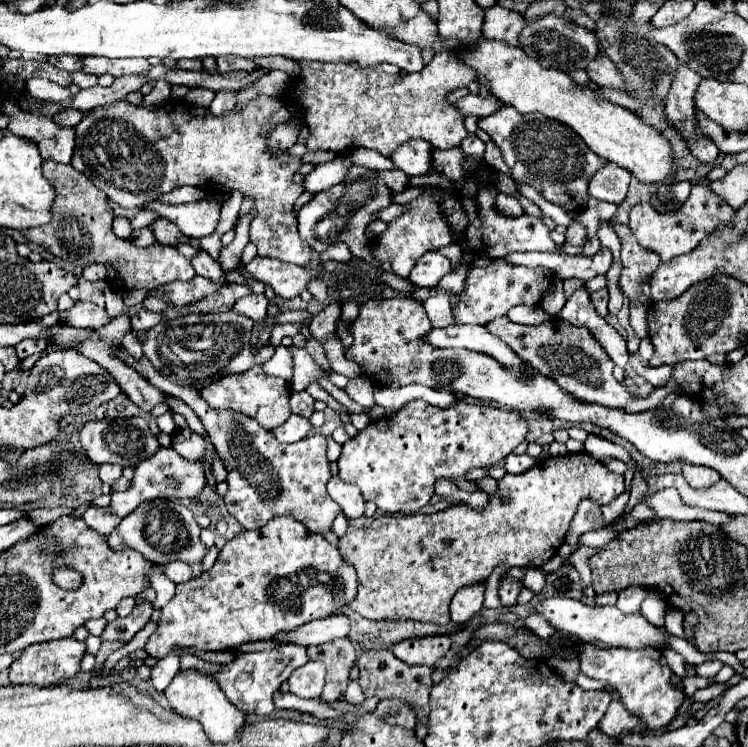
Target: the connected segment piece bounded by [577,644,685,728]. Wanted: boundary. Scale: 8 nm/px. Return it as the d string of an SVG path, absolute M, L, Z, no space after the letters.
M579 644L577 650L579 670L595 680L603 680L613 684L619 694L621 702L629 710L631 716L639 718L641 724L649 728L663 728L667 726L677 710L685 700L685 690L675 686L671 676L671 668L661 650L631 650L631 648L597 648L593 644Z

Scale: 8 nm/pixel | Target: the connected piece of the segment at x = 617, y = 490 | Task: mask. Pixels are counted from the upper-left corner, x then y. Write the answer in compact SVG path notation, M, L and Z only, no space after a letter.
M575 452L555 458L549 456L523 474L505 474L501 480L497 480L497 492L489 496L487 506L481 510L459 502L435 514L379 516L365 528L349 526L347 534L339 542L339 554L343 562L355 568L359 582L357 596L349 602L349 608L369 620L411 618L419 622L449 624L449 602L459 588L485 582L491 576L493 568L501 562L519 568L543 566L565 542L569 524L583 498L589 498L597 504L609 504L623 492L623 476L613 474L591 454Z

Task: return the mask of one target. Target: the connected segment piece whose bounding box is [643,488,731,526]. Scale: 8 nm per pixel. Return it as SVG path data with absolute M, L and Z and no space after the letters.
M665 488L663 492L657 492L655 496L645 496L643 502L647 502L655 510L657 518L703 520L703 522L711 522L715 526L727 524L731 520L731 514L727 514L727 512L715 512L715 510L705 510L699 506L685 504L675 488Z

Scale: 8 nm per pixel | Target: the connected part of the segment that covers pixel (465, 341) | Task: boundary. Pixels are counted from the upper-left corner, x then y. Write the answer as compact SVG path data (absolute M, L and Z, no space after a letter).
M463 324L463 326L447 326L439 330L431 330L423 336L423 340L435 348L469 348L477 352L487 352L495 356L507 368L527 368L527 362L519 360L511 348L503 344L497 336L493 336L487 326L481 324Z

